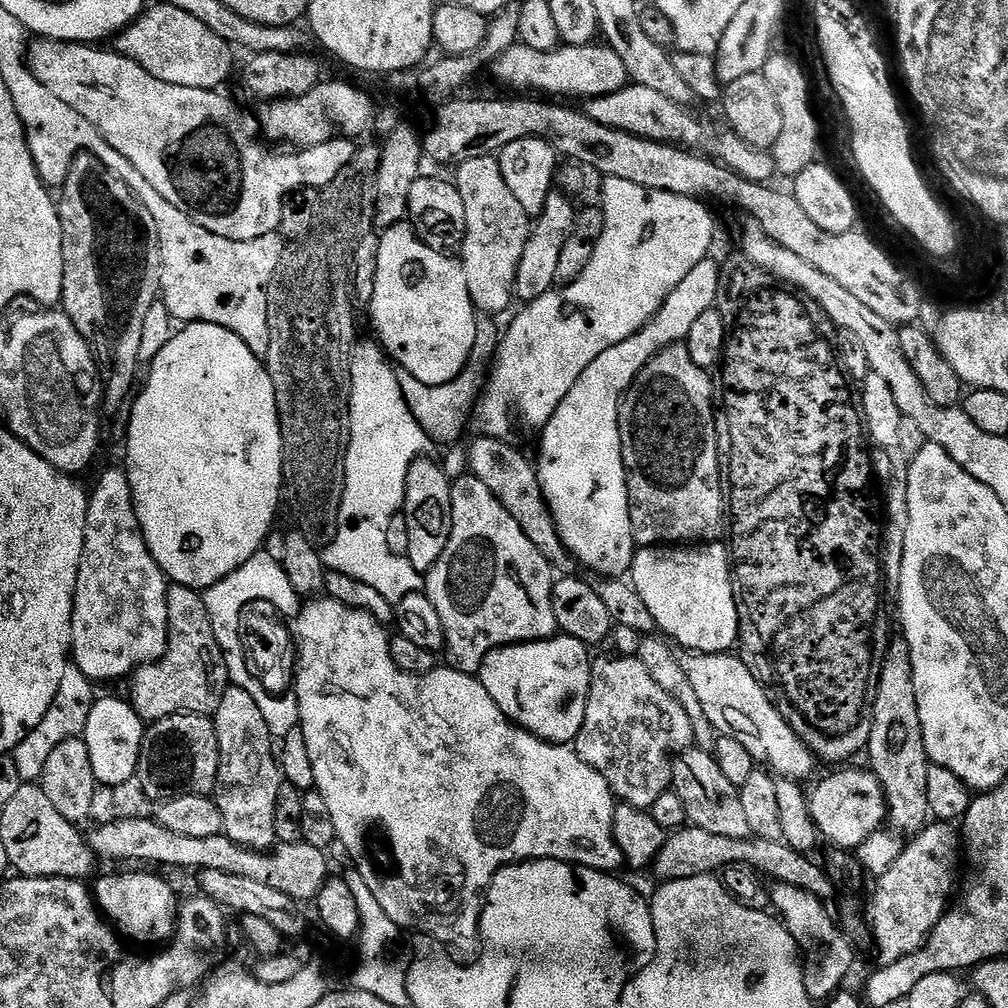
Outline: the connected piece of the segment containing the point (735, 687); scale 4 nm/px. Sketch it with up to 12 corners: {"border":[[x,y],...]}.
{"border":[[732,655],[683,657],[713,729],[804,782],[817,757]]}

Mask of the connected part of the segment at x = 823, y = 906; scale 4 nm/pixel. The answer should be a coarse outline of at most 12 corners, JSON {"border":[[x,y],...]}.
{"border":[[779,883],[770,904],[802,957],[804,985],[827,1001],[853,944],[825,901]]}

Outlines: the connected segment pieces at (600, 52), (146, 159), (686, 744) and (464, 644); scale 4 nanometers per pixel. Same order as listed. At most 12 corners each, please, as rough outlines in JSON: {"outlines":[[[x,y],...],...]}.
{"outlines":[[[517,42],[494,63],[508,88],[608,96],[628,83],[611,46]],[[36,38],[43,91],[210,234],[277,231],[358,148],[271,152],[223,91]],[[597,659],[574,750],[623,803],[672,788],[692,723],[643,659]],[[452,486],[426,574],[447,663],[558,632],[554,569],[490,486]]]}

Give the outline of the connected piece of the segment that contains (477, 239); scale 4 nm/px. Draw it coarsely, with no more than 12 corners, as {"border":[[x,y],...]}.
{"border":[[496,156],[460,164],[462,267],[484,314],[514,301],[530,217]]}

